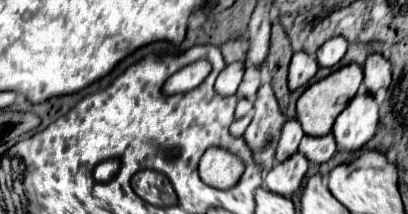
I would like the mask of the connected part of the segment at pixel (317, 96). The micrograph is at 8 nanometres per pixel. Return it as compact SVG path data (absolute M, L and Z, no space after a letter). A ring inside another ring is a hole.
M358 64L342 66L340 70L332 72L324 80L312 84L300 98L298 98L298 122L306 136L324 136L332 132L336 116L350 104L350 100L358 94L362 84L362 68Z

